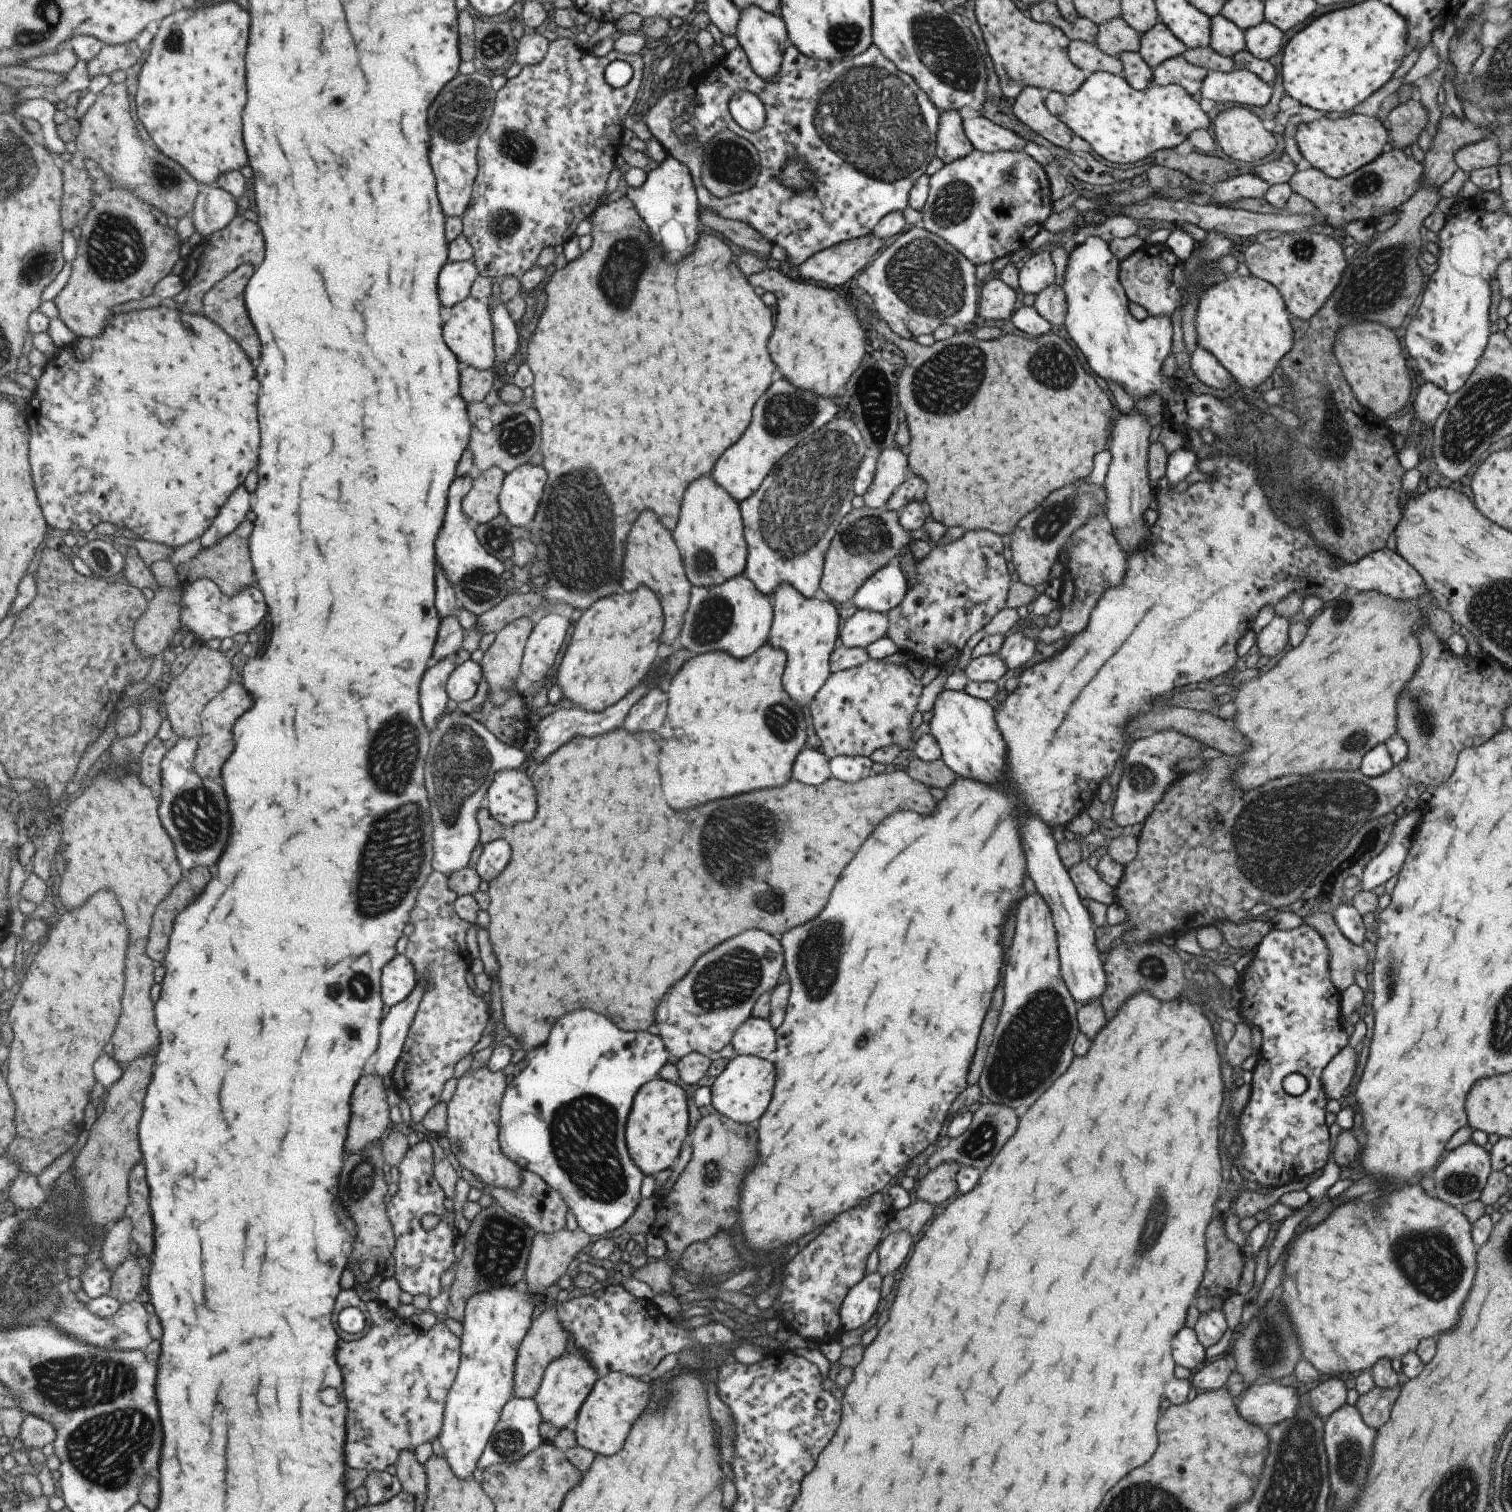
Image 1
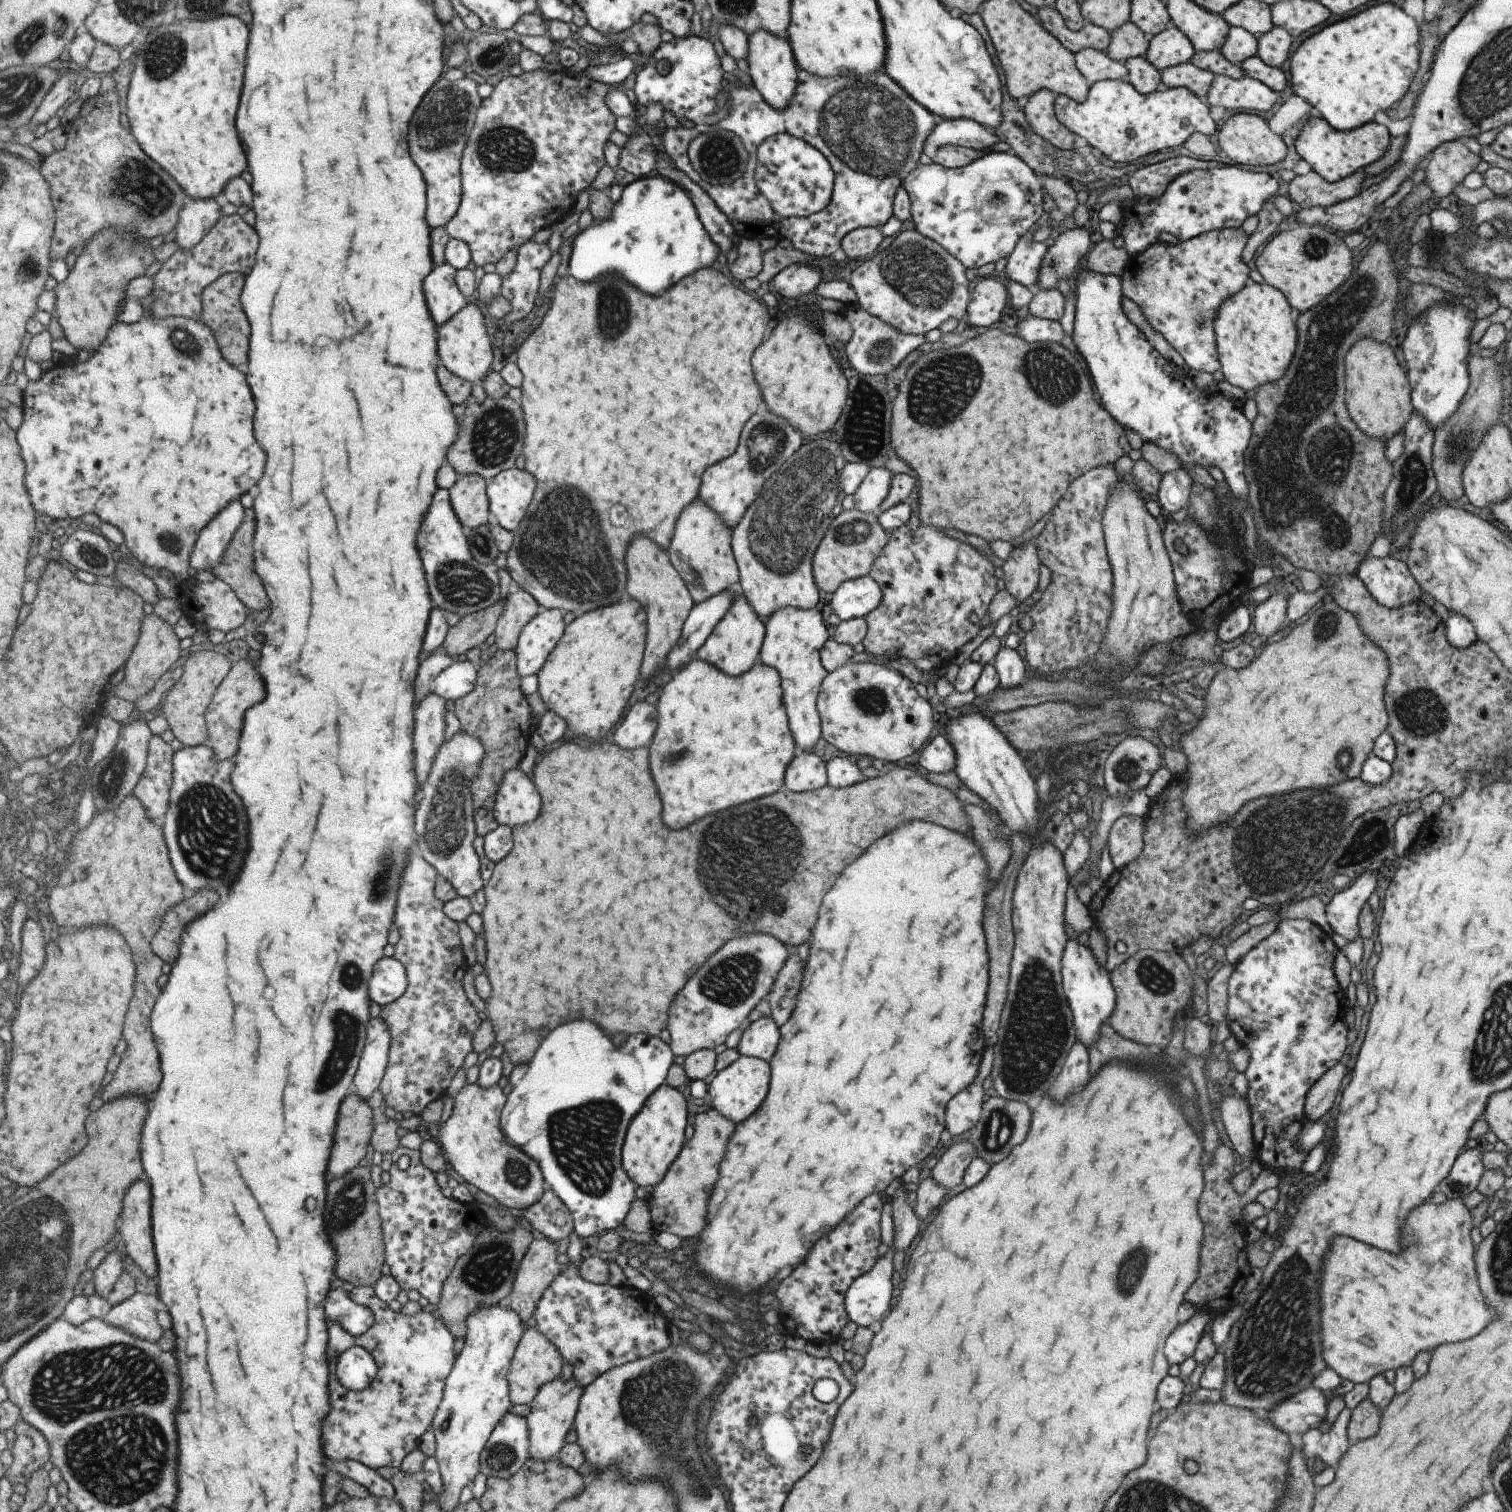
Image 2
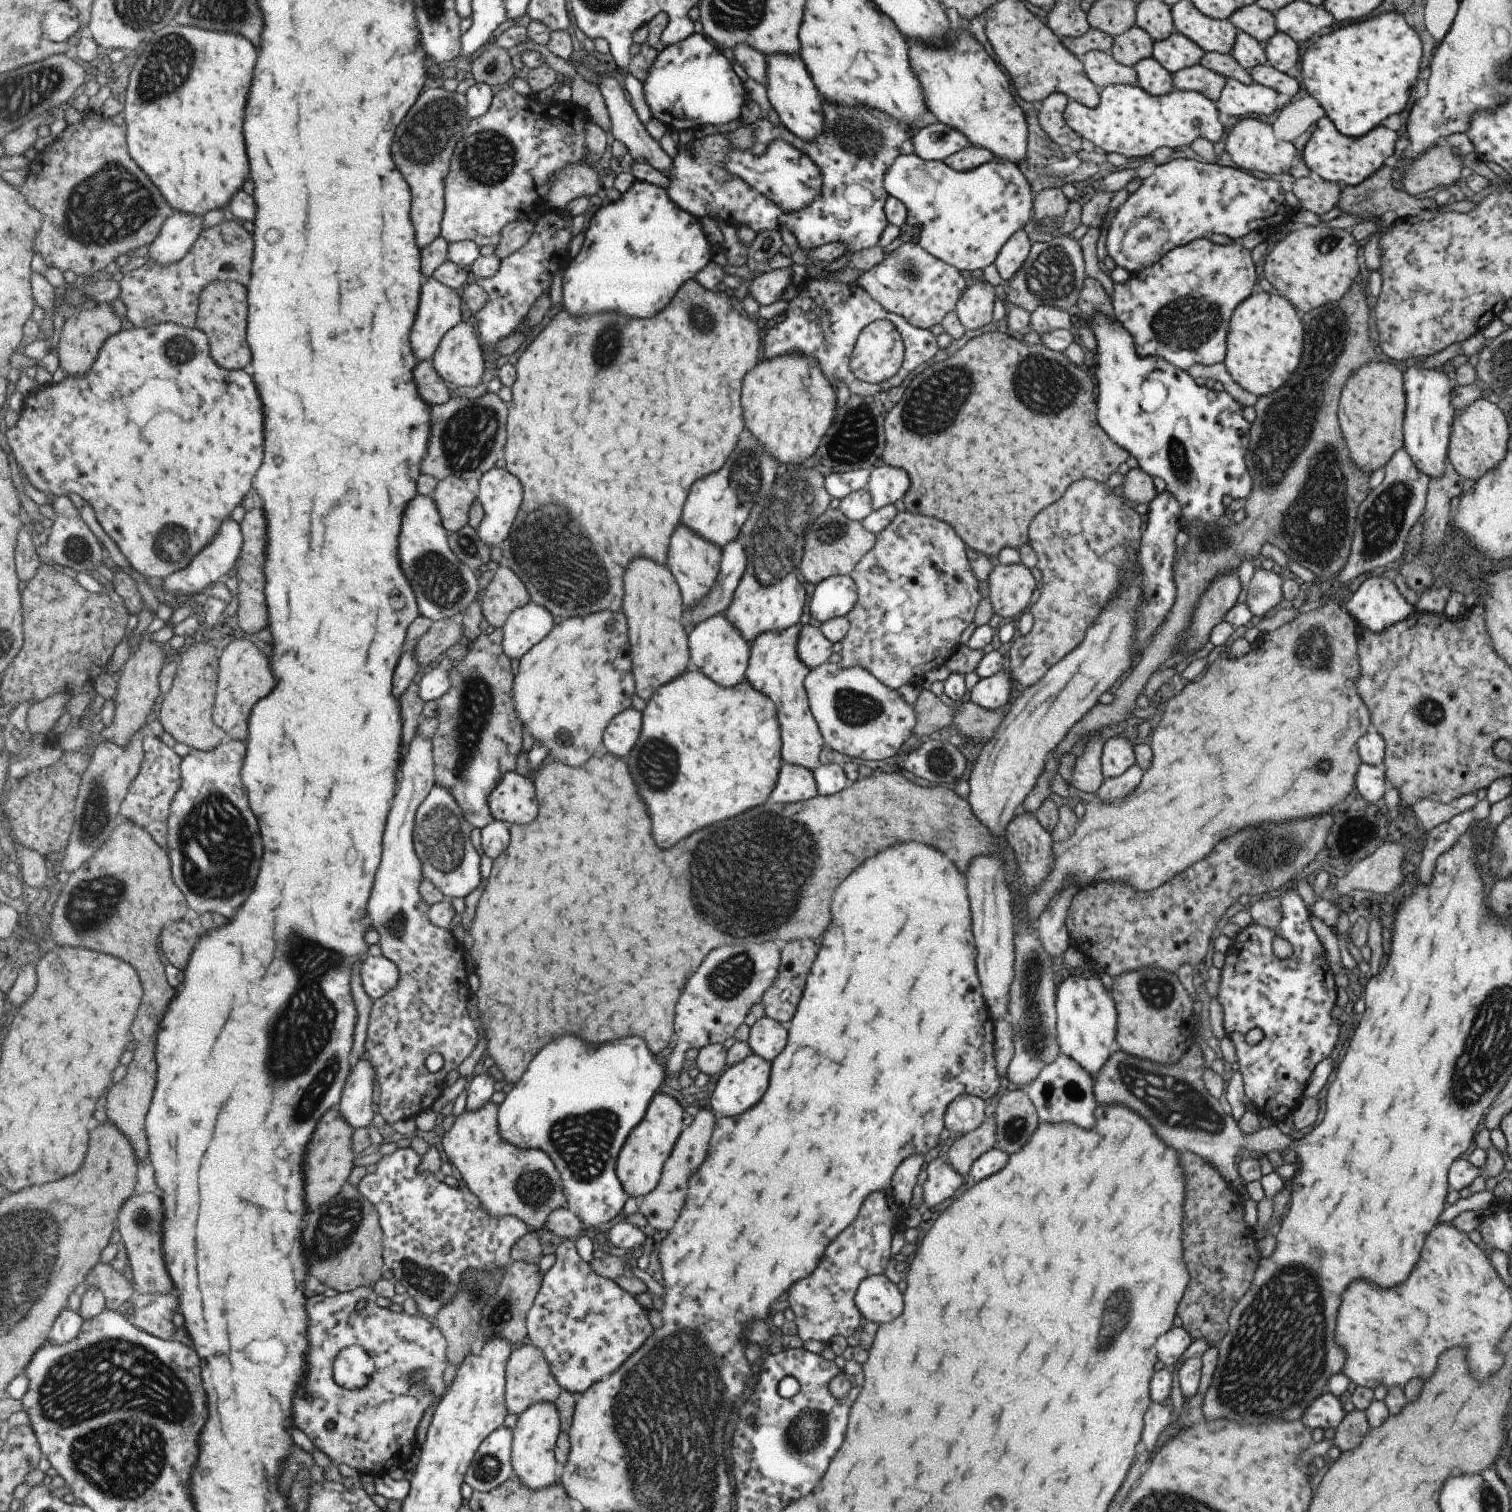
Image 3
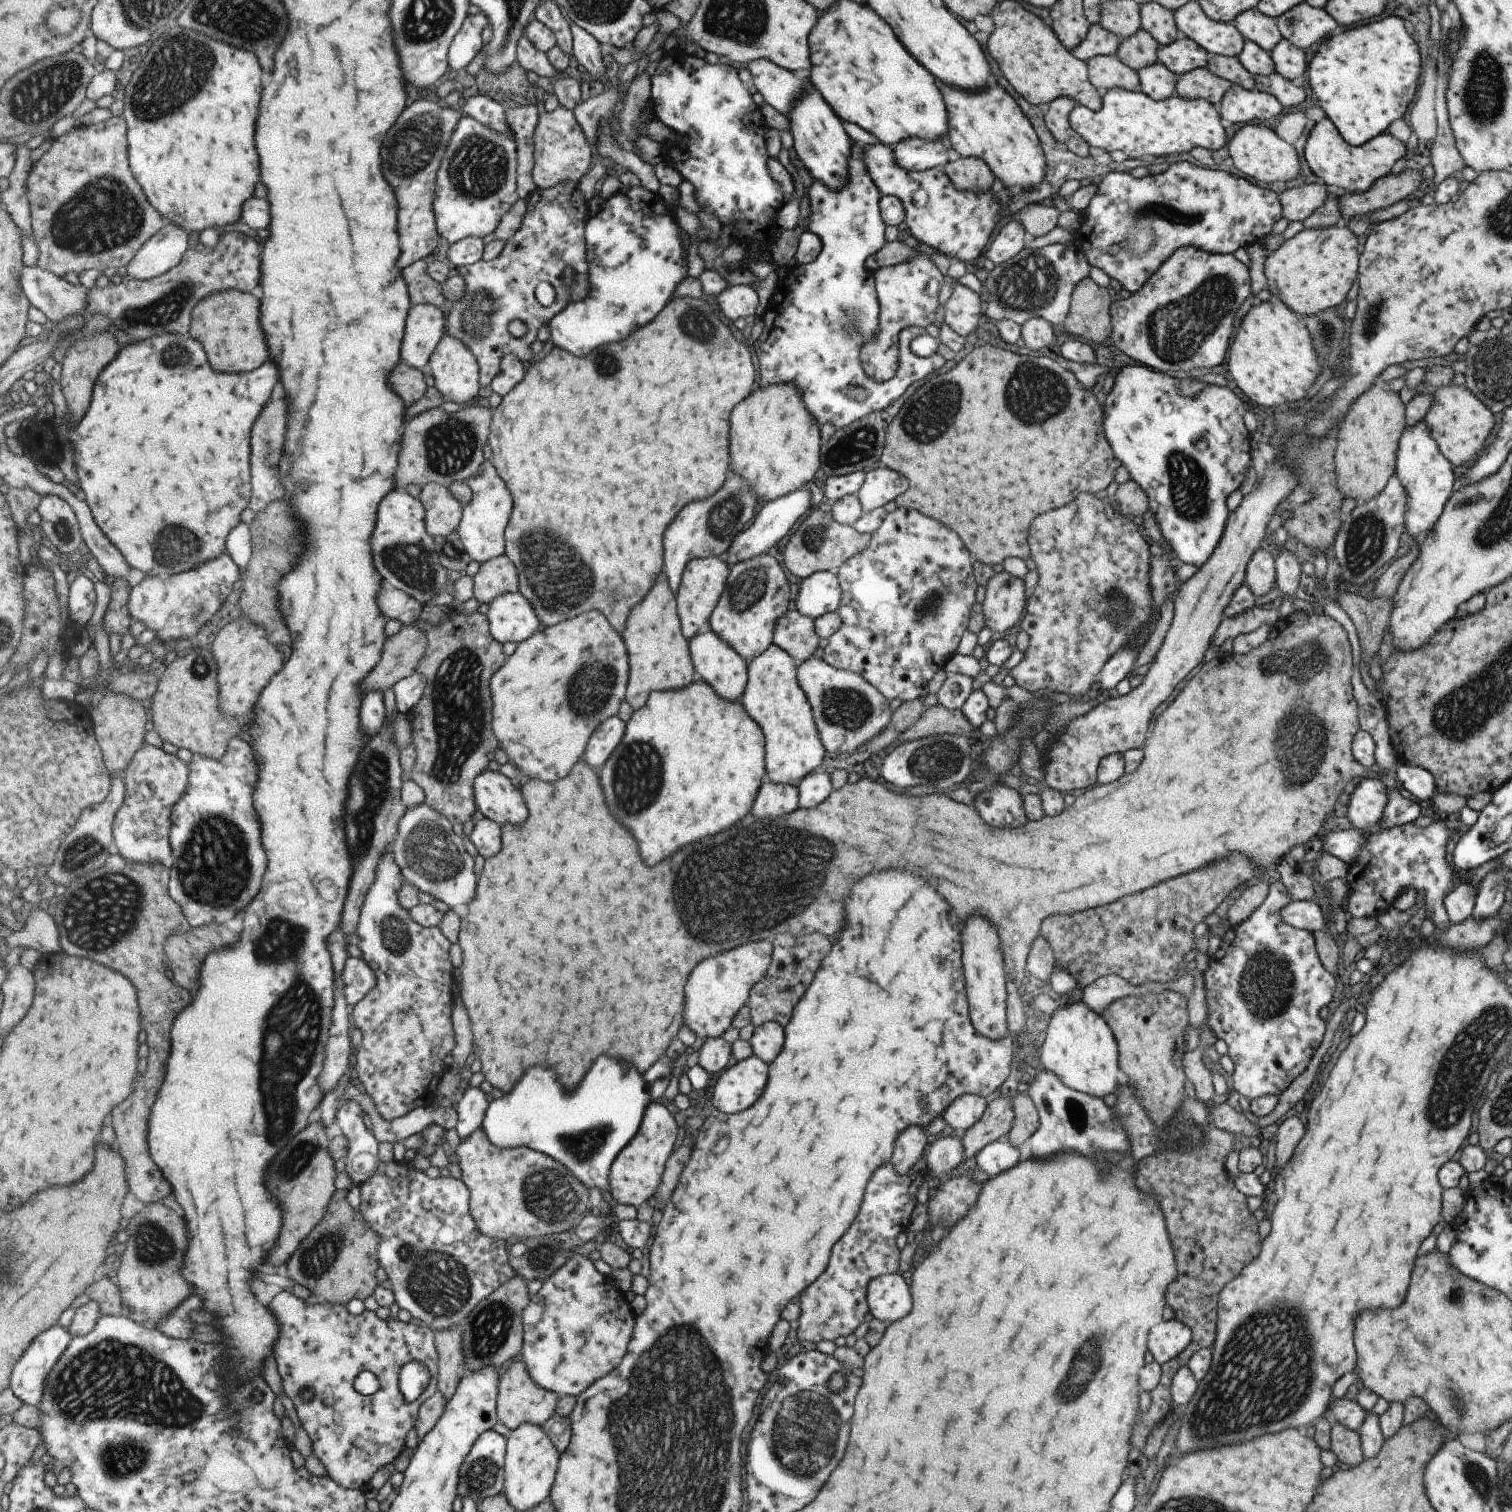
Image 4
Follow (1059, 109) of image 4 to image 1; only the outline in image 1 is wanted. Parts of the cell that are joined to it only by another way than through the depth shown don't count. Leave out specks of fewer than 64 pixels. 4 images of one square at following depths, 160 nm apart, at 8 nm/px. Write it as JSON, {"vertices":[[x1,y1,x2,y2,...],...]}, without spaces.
{"vertices":[[1023,87,1010,108,1016,119,1055,146,1067,149,1072,132,1044,105,1046,92,1037,87]]}

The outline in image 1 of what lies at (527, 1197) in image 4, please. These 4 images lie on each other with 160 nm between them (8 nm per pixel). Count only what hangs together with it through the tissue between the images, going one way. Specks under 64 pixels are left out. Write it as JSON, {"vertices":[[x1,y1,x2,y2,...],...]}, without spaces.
{"vertices":[[488,1064,478,1069,469,1068,458,1079,454,1095,448,1102,449,1130,445,1136,461,1166,479,1176,488,1186,513,1190,522,1185,525,1169,503,1152,499,1140,501,1104,508,1086,503,1070,493,1072]]}

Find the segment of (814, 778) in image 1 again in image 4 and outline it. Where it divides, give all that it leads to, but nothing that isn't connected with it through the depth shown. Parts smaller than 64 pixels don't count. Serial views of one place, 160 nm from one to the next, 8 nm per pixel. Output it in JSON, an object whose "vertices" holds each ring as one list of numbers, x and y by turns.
{"vertices":[[763,776,750,812,759,818,778,817,798,808,796,785,774,783]]}

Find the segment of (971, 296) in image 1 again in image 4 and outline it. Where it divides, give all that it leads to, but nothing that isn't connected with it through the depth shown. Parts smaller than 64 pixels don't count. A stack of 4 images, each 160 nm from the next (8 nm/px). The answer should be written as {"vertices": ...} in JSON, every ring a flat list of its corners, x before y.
{"vertices":[[919,252,919,255,906,261,887,267,877,267,873,274,874,289,878,300,877,324,885,336,887,334,893,336,893,330,895,334,898,334,905,327,924,328,933,323,935,309,939,306,937,294,946,278,939,273,927,255]]}

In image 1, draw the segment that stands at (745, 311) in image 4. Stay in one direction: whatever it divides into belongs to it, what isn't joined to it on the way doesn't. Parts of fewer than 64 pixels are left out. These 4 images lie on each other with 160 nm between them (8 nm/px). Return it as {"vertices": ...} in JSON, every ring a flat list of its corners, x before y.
{"vertices":[[871,233,834,244,829,248,817,251,802,262,798,266,800,278,805,281,822,282,824,286,832,288,843,286,845,282,849,282,851,278,859,274,871,262,871,258,883,250,885,244,887,244,887,239,880,239]]}

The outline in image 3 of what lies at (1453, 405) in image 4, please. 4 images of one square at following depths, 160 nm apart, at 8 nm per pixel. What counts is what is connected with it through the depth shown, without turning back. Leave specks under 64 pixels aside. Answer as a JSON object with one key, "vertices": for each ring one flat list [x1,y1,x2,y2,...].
{"vertices":[[1486,399,1477,400,1459,412,1455,411,1446,459,1457,476,1463,480,1476,481,1502,462,1507,452,1509,437,1510,431,1499,407]]}

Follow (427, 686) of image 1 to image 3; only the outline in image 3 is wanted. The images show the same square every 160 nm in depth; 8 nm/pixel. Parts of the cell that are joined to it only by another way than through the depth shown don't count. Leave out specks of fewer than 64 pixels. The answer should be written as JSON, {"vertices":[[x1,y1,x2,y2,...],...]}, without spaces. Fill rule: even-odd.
{"vertices":[[417,733,402,762,401,783,393,800,391,820,387,822,385,848,382,864,379,867,379,882,375,884,375,892,371,894,368,905,371,928,377,930,380,936,382,956,395,961,401,973,399,984,383,998,373,1002,365,1040,366,1052,375,1065,376,1081,380,1090,378,1112,390,1124,405,1118,414,1119,417,1114,429,1110,479,1042,479,1032,467,1006,469,974,465,966,465,948,451,929,440,927,430,919,432,905,422,897,420,890,426,876,422,860,415,848,416,814,436,783,433,737,425,738,423,734],[431,1054,439,1054,444,1060,443,1066,436,1072,429,1072,429,1068,425,1066]]}

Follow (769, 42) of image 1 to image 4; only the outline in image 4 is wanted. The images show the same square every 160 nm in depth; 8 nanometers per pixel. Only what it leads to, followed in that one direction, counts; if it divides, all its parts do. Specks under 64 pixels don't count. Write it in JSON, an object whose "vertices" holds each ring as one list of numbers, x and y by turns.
{"vertices":[[812,86,805,89,794,103,787,109,786,119,788,131,792,136,792,147,803,168,811,176,819,179,830,189,838,189,846,183,846,160,850,153,852,141,833,114,833,110,825,104,820,92]]}

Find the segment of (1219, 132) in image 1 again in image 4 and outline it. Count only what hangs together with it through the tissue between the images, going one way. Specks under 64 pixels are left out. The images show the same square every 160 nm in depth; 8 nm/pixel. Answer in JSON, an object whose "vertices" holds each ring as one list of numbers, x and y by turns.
{"vertices":[[1255,124,1243,125,1227,143,1228,156,1233,166,1255,182,1287,182,1298,176,1299,160,1295,149,1283,142,1273,130]]}

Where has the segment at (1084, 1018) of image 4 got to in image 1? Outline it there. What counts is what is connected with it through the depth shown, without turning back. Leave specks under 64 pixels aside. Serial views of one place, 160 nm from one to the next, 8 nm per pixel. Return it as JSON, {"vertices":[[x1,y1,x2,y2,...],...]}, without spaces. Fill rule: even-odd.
{"vertices":[[942,690,935,698,932,708,932,714,928,722,929,734,936,740,940,748,940,759,955,774,965,776,965,778,975,778,981,782,999,782,1003,778,1003,768,1005,768,1005,744,995,728,993,714,989,702,969,696,965,691],[1029,816,1021,820,1019,834,1023,840,1027,874,1051,913,1056,932,1061,978,1076,1004,1098,999,1105,988,1106,980,1102,965,1103,957,1095,947,1094,926,1090,913,1079,898,1066,868,1061,864,1058,852,1055,852,1055,842,1049,828,1041,820]]}

